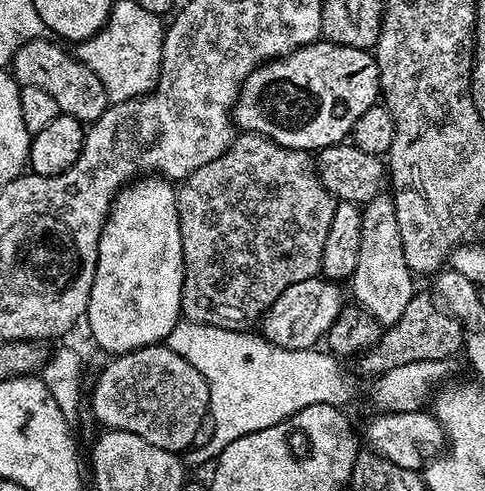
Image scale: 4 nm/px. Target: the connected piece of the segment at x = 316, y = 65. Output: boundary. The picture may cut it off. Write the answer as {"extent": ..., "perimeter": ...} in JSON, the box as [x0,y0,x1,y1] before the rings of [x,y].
{"extent":[232,41,379,153],"perimeter":[[[319,41],[298,47],[291,55],[271,59],[256,68],[242,82],[232,118],[243,132],[262,135],[288,149],[317,153],[323,147],[343,142],[353,132],[356,121],[360,121],[364,112],[375,106],[379,99],[378,63],[369,50]]]}

